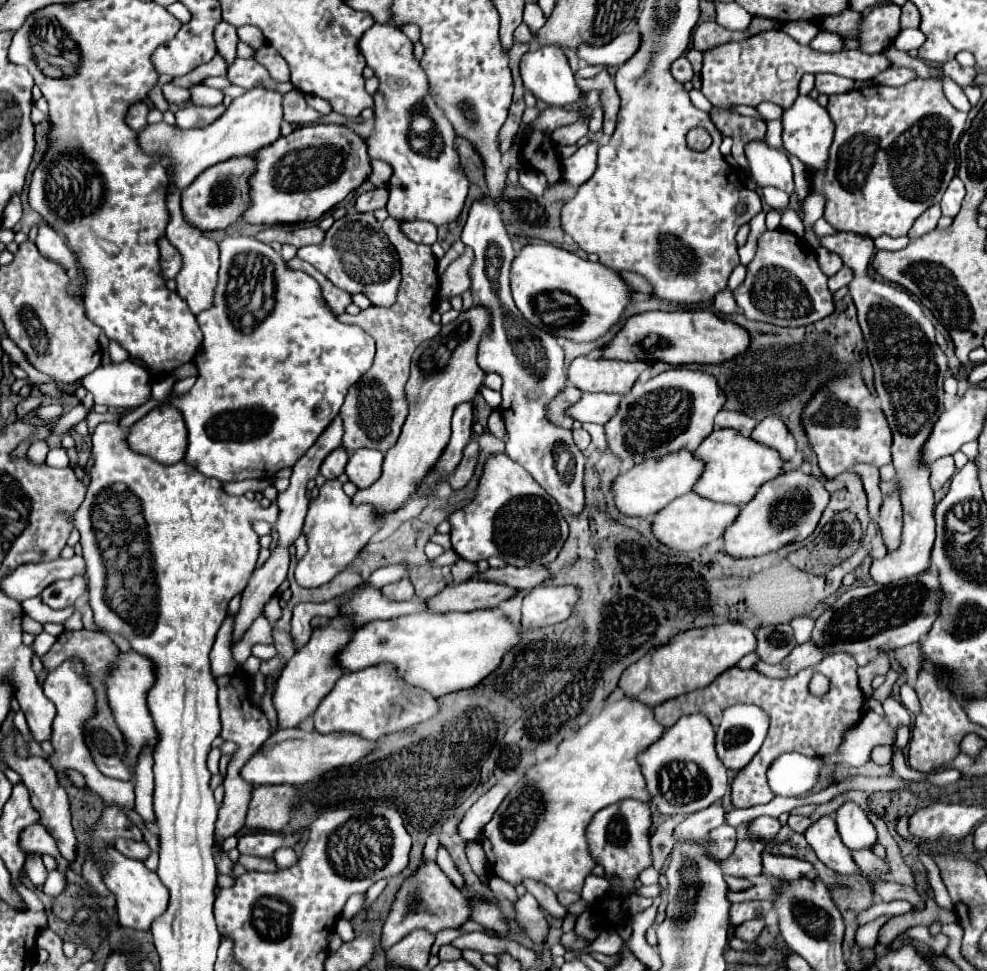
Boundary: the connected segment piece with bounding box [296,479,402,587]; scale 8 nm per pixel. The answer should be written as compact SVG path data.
M330 479L320 487L318 497L310 499L308 515L304 521L304 537L308 543L306 555L296 565L296 581L300 587L320 587L342 573L366 549L370 537L384 527L388 519L400 517L402 511L376 513L372 505L354 505L344 493L338 479Z

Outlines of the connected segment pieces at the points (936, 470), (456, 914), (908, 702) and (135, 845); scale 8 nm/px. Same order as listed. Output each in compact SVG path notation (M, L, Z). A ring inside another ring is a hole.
M946 455L946 457L940 457L932 463L932 477L930 477L930 485L934 491L942 489L944 483L956 473L956 467L954 467L954 459L952 455Z
M436 863L420 865L416 873L402 885L398 891L398 897L390 909L390 915L384 923L382 937L380 937L380 947L382 951L388 951L392 945L396 945L404 935L408 935L414 929L428 929L432 933L438 933L442 929L460 929L466 921L470 921L470 901L466 895L462 895L460 889L452 885L452 881L442 873L442 869ZM418 891L422 895L422 901L418 905L408 905L406 897Z
M902 685L902 689L900 689L900 701L902 701L902 705L910 711L910 713L914 713L914 715L918 715L920 713L920 701L918 701L918 695L916 695L916 691L910 687L910 685Z
M116 839L114 847L116 847L122 855L126 855L126 857L130 857L130 859L140 859L140 861L144 861L144 859L150 855L150 847L148 847L146 841Z

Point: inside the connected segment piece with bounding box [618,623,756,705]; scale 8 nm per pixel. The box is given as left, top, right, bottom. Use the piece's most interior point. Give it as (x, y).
(691, 660)

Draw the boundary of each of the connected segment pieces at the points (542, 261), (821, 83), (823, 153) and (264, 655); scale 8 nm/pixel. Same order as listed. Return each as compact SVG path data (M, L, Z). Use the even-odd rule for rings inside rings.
M550 243L526 245L510 275L516 307L528 323L572 341L596 341L606 335L632 303L632 289L622 275L600 261L592 263Z
M820 73L815 75L815 89L818 93L834 95L834 93L848 93L852 89L861 89L865 83L852 81L834 73Z
M800 95L796 103L788 111L784 111L782 123L784 123L784 131L782 131L784 149L794 157L798 157L808 169L824 171L828 165L828 151L834 141L834 123L826 107L818 105L818 101L808 95Z
M254 645L252 655L258 657L260 661L266 661L270 657L276 657L276 647L274 645Z

